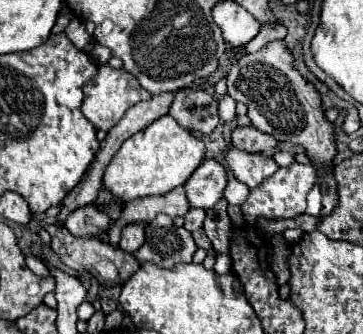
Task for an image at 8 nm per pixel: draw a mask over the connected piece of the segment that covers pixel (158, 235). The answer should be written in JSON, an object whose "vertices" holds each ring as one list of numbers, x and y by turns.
{"vertices":[[158,215,152,223,146,223,146,243,134,253,140,263,154,263,164,269,172,269,180,263,192,263,196,253,196,243,184,227,176,227,168,215]]}

